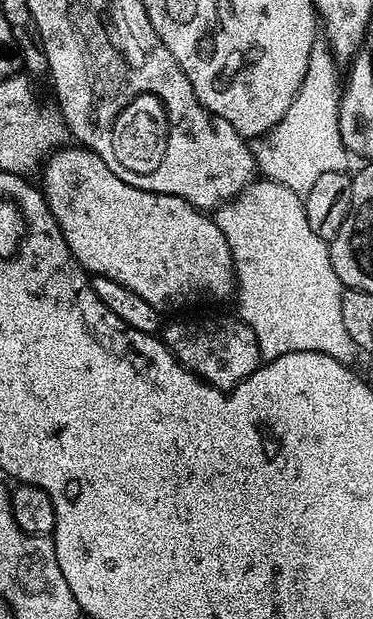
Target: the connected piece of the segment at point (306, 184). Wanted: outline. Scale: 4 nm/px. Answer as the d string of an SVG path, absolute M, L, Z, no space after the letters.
M317 41L310 49L306 77L302 77L302 85L294 101L290 101L290 109L281 123L259 140L260 148L255 148L255 160L267 178L286 185L291 191L307 193L314 186L314 181L322 177L322 173L349 170L350 152L344 146L340 132L341 94L341 68L327 42Z

